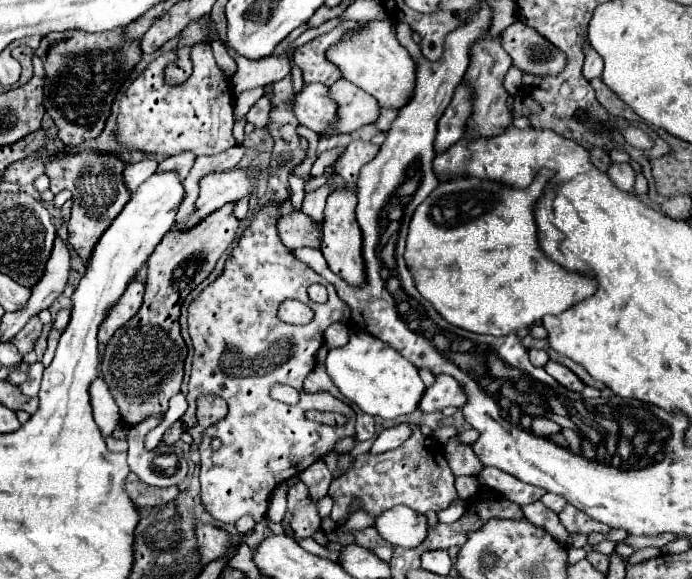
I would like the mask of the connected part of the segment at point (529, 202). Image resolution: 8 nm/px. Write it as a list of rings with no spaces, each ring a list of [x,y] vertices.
[[[539,170],[535,180],[531,182],[531,186],[527,188],[511,188],[511,186],[505,186],[505,184],[499,184],[499,182],[493,182],[493,180],[481,180],[481,178],[473,178],[473,176],[465,176],[465,178],[457,178],[457,180],[451,180],[451,182],[441,182],[437,186],[437,190],[433,190],[433,194],[429,194],[429,198],[425,198],[425,202],[421,202],[421,206],[417,206],[415,214],[413,214],[413,220],[411,220],[411,226],[409,226],[409,236],[407,236],[407,248],[405,248],[405,260],[407,260],[407,266],[409,270],[413,272],[413,278],[415,278],[415,284],[417,284],[417,290],[421,292],[421,296],[425,300],[429,300],[433,304],[433,308],[453,326],[457,328],[463,328],[463,330],[469,330],[469,332],[475,332],[475,334],[491,334],[491,336],[505,336],[509,332],[515,332],[523,326],[531,326],[535,320],[541,320],[543,316],[547,314],[561,314],[565,312],[569,306],[581,302],[583,298],[587,296],[593,296],[595,292],[595,280],[593,278],[587,278],[585,274],[575,274],[575,272],[569,272],[565,270],[563,266],[555,264],[553,260],[549,260],[539,248],[539,240],[537,240],[537,224],[535,224],[535,216],[533,216],[533,210],[535,210],[535,204],[537,200],[543,196],[545,192],[545,186],[547,182],[553,178],[553,172],[551,170]]]

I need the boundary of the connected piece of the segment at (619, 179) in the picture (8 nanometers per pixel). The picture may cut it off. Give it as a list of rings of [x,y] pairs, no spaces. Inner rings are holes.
[[[611,162],[609,164],[609,170],[607,170],[607,176],[613,180],[613,184],[625,192],[631,192],[633,190],[633,184],[635,184],[635,172],[629,164],[615,164]]]

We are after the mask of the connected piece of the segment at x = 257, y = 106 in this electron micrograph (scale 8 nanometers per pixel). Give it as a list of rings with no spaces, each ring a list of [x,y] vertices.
[[[263,96],[247,112],[247,122],[251,122],[255,128],[265,128],[269,124],[269,112],[271,112],[271,100]]]

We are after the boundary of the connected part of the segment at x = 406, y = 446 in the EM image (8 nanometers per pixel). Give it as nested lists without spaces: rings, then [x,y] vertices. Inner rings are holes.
[[[413,426],[411,438],[405,440],[399,448],[383,452],[383,454],[371,454],[371,452],[359,454],[355,458],[351,470],[345,476],[337,478],[329,488],[329,496],[335,502],[335,506],[331,510],[331,520],[337,526],[341,526],[351,516],[353,500],[359,500],[361,510],[365,510],[369,516],[379,516],[381,512],[385,512],[397,504],[405,504],[419,514],[427,514],[429,510],[441,512],[441,510],[449,508],[451,502],[457,498],[457,492],[453,486],[455,476],[453,476],[441,450],[443,450],[443,446],[437,440],[423,436],[419,426]],[[371,462],[379,462],[379,466],[381,466],[381,462],[387,462],[387,470],[383,466],[383,470],[379,470],[379,474],[377,474],[377,470],[373,470],[377,464],[371,464]],[[427,466],[443,466],[441,478],[437,476],[435,480],[429,480],[429,476],[433,476],[433,474]]]

